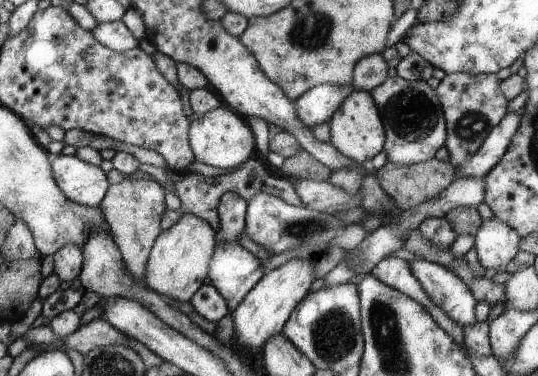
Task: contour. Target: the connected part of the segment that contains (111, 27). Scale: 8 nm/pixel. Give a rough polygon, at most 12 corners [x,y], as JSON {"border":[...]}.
{"border":[[122,20],[98,22],[91,34],[117,52],[140,42]]}

